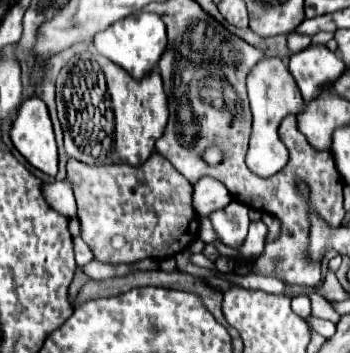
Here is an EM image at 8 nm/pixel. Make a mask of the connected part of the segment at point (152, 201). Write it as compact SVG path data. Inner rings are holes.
M153 152L143 166L127 166L127 164L87 166L75 158L69 158L67 178L73 182L77 216L81 222L81 238L93 250L95 260L111 264L137 262L143 258L161 260L171 258L177 252L183 252L189 246L189 242L197 240L199 216L191 206L193 186L159 152Z

